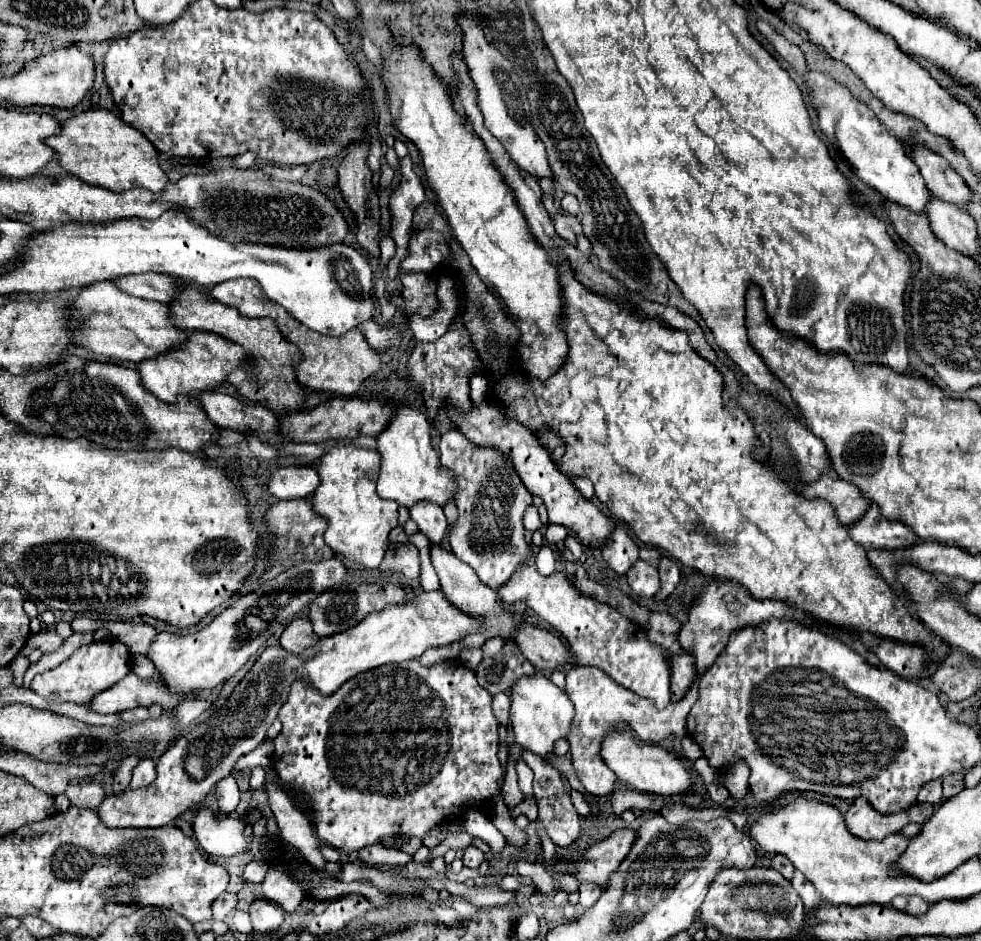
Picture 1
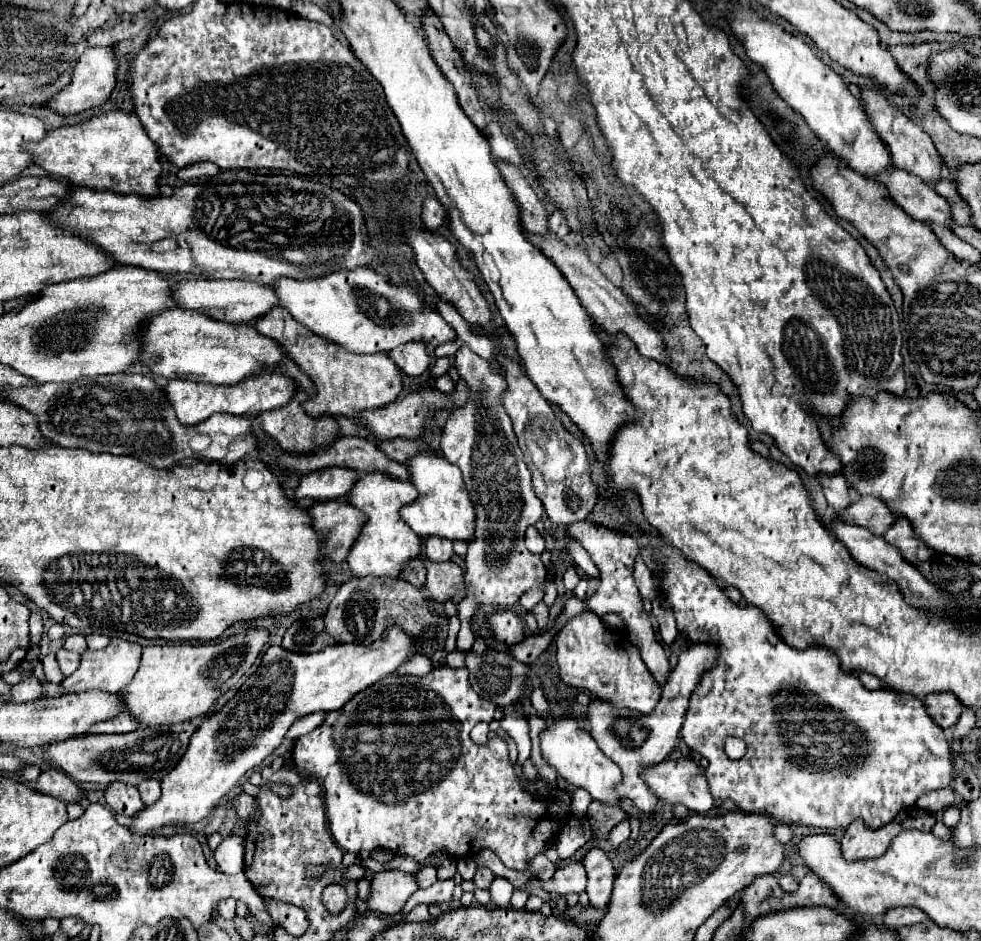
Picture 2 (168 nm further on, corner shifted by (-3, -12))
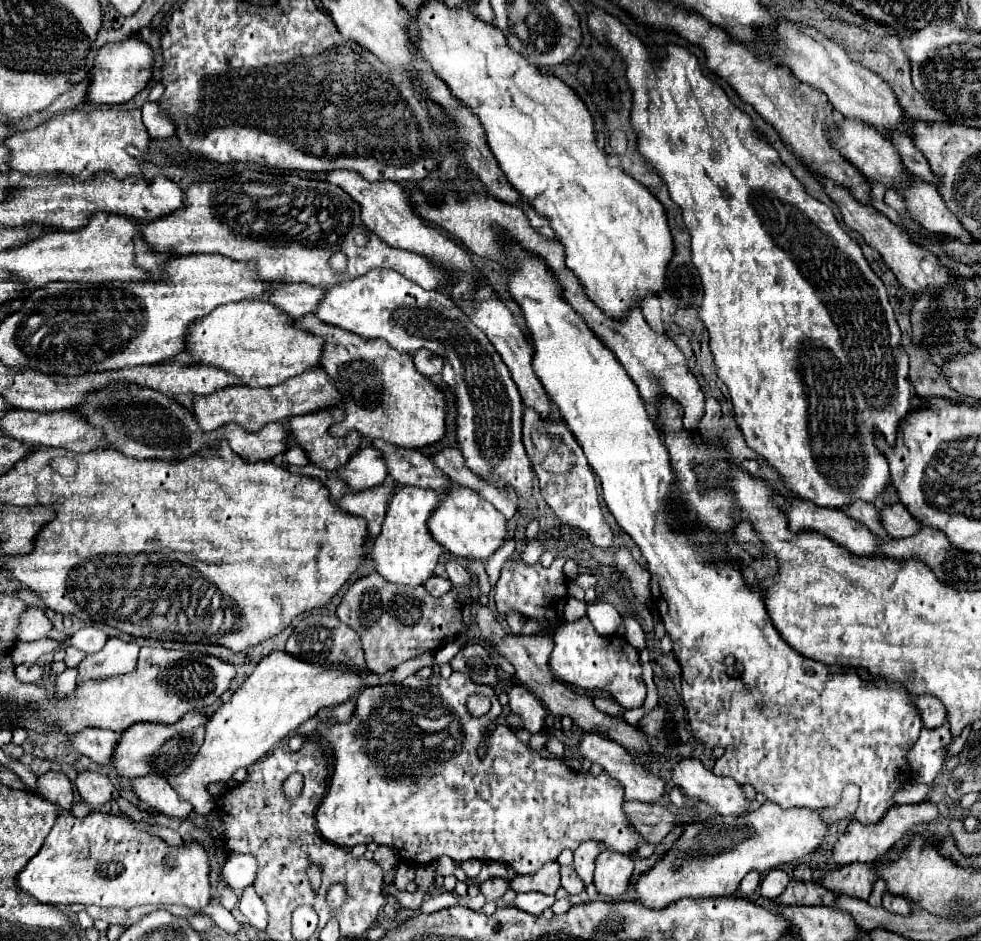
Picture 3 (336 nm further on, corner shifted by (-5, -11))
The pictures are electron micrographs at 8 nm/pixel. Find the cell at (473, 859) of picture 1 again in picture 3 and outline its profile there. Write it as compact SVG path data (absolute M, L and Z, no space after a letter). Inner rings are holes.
M489 878L481 884L481 894L485 896L487 902L499 902L503 898L503 894L507 892L509 884L503 878Z

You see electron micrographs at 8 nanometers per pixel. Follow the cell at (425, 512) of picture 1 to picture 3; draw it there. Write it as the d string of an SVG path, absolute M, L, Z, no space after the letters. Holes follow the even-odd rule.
M449 560L445 564L447 568L447 574L449 574L449 580L453 586L467 586L471 582L471 574L469 570L459 562L459 560Z

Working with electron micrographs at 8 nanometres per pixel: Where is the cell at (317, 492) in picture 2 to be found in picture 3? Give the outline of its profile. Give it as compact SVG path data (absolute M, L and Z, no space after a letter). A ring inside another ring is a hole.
M367 446L359 450L343 468L339 468L339 476L353 492L359 492L383 484L389 472L383 454L379 454L377 448Z

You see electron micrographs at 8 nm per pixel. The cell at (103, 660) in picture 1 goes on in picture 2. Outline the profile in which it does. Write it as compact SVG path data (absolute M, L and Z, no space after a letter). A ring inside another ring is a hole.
M111 639L109 647L101 649L101 651L91 651L87 649L81 655L81 665L79 669L65 677L59 683L61 693L79 693L79 691L89 691L89 689L101 689L107 693L119 693L123 691L135 677L137 669L139 669L139 659L141 659L141 645L125 641L125 639Z

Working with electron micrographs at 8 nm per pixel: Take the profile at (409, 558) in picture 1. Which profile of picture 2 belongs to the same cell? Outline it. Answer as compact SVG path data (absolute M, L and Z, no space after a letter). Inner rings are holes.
M423 557L423 565L427 569L425 589L433 601L445 603L455 595L457 589L465 587L463 569L457 563L453 561L433 563L433 561L427 561L427 557Z

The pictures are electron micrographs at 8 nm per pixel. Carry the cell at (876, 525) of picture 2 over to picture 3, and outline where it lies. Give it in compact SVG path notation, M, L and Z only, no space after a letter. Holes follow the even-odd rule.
M893 504L881 510L881 522L891 538L903 538L919 532L919 522L907 512L903 504Z

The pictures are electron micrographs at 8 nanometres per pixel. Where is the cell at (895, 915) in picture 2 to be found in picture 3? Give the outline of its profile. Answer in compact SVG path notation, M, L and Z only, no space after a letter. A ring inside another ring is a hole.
M883 892L883 902L881 906L889 912L895 912L895 914L909 914L909 902L905 896L891 896L891 892Z

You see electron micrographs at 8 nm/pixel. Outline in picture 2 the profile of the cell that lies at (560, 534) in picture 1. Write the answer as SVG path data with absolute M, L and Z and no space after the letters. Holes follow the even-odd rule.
M569 539L569 543L565 545L565 553L567 553L587 575L595 575L595 573L597 573L597 577L599 577L599 571L595 569L595 563L591 561L591 557L587 555L587 551L585 551L575 539Z

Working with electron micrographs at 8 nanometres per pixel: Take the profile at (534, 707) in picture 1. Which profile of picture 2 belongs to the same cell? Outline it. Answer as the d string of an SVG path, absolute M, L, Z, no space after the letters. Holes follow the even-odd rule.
M563 715L557 719L545 719L545 729L539 733L541 753L547 765L557 769L557 773L573 787L583 787L591 793L593 799L599 799L609 805L617 805L619 797L613 793L613 787L621 781L619 767L597 747L595 739L581 727L579 719Z

